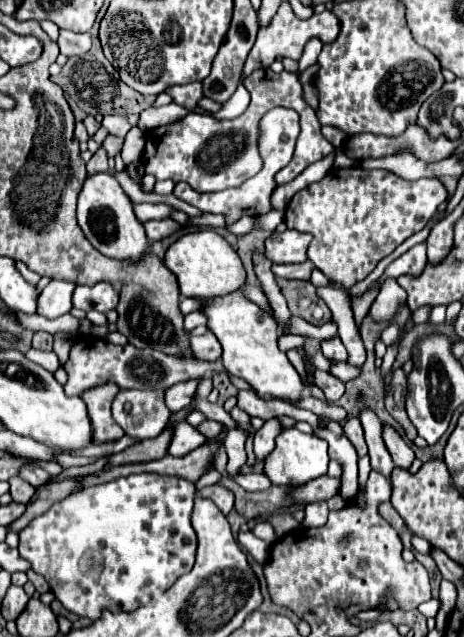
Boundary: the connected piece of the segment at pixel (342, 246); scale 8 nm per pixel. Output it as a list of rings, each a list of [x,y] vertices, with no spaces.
[[[332,169],[318,183],[312,183],[298,191],[288,207],[284,223],[288,229],[304,231],[312,235],[312,243],[308,247],[308,259],[334,283],[350,289],[358,281],[366,279],[378,261],[388,257],[400,243],[404,243],[410,235],[424,229],[428,219],[438,211],[438,207],[448,199],[448,189],[438,179],[418,179],[406,181],[398,175],[382,169]]]

